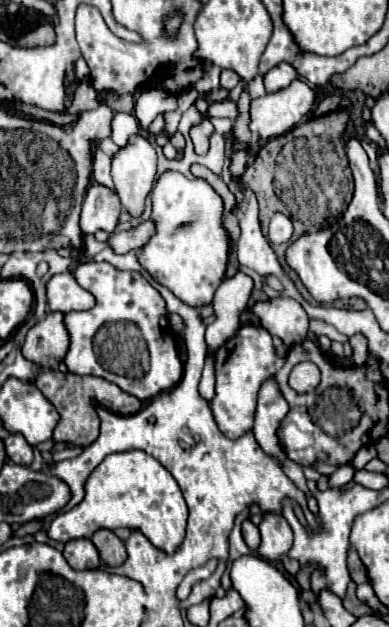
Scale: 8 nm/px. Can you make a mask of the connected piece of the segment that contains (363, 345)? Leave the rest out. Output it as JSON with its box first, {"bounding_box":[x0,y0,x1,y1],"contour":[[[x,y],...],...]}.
{"bounding_box":[349,333,369,365],"contour":[[[355,333],[351,339],[349,339],[351,347],[353,347],[353,361],[357,365],[363,365],[367,361],[367,355],[369,355],[369,349],[367,349],[367,341],[365,337],[361,337],[361,333]]]}

